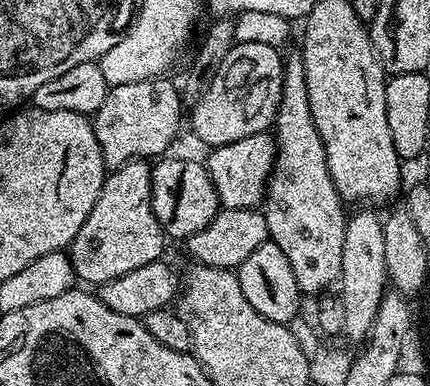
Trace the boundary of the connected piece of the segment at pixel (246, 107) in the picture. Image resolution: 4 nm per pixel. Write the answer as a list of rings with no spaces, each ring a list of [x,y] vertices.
[[[235,43],[235,46],[222,61],[217,74],[205,87],[204,93],[191,107],[192,130],[208,145],[208,148],[237,142],[251,134],[265,133],[275,123],[282,96],[282,80],[284,79],[284,58],[280,53],[281,51],[277,47],[270,44]]]

